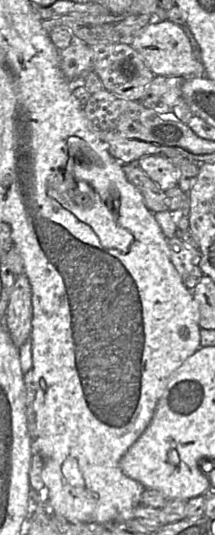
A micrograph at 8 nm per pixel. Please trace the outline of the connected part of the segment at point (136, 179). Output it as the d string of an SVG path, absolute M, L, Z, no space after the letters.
M136 163L123 164L123 170L130 183L143 195L147 207L153 212L168 210L165 191L163 191Z

